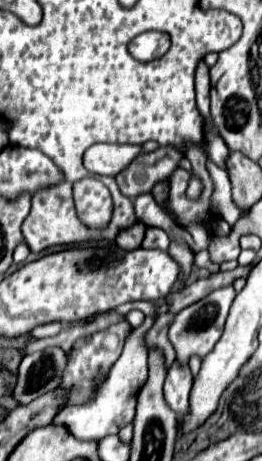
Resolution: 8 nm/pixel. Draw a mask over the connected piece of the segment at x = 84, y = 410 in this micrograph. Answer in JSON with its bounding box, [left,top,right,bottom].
[53,314,173,440]

